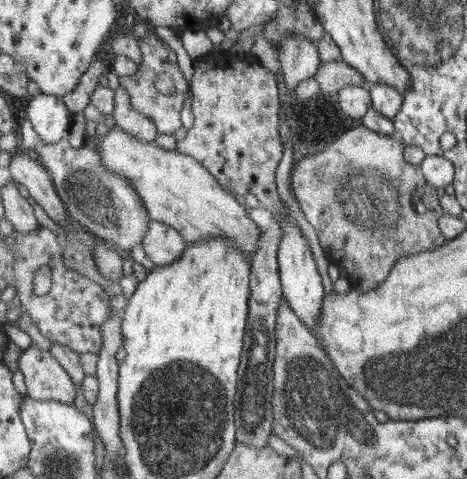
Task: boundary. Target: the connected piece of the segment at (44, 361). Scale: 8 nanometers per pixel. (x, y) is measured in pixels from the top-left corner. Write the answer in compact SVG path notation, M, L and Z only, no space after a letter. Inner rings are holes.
M34 345L22 351L18 367L24 375L27 395L39 401L55 400L69 405L74 404L77 387L69 372L48 350Z

